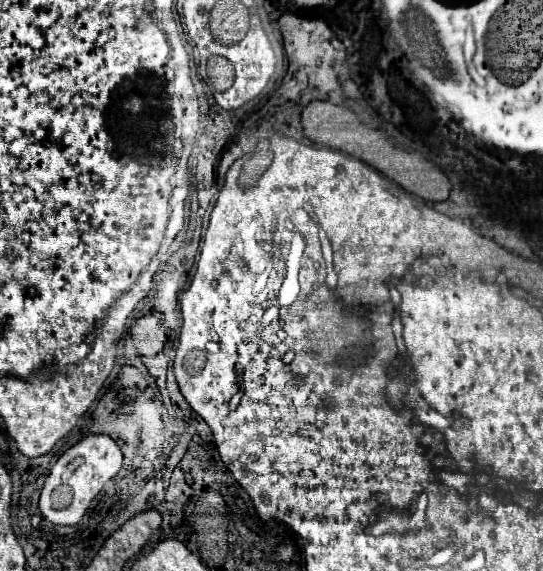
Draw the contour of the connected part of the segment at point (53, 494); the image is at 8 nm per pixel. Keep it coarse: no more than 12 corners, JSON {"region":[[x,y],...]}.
{"region":[[104,433],[86,435],[54,463],[40,513],[76,525],[122,451]]}

